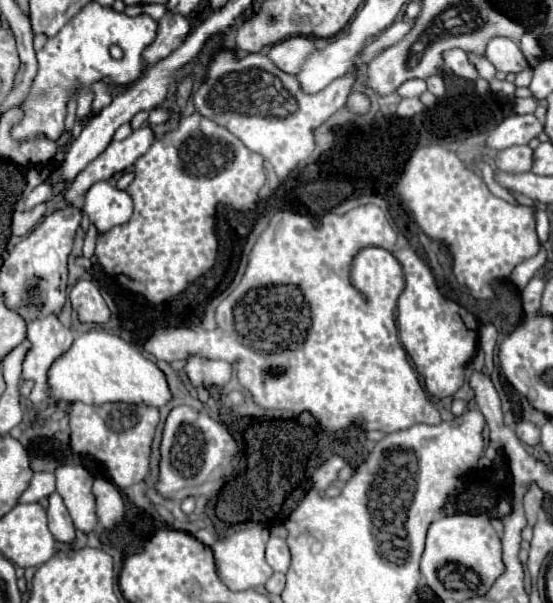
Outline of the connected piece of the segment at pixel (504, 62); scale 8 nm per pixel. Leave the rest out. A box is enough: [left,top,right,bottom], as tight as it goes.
[486,37,528,73]

